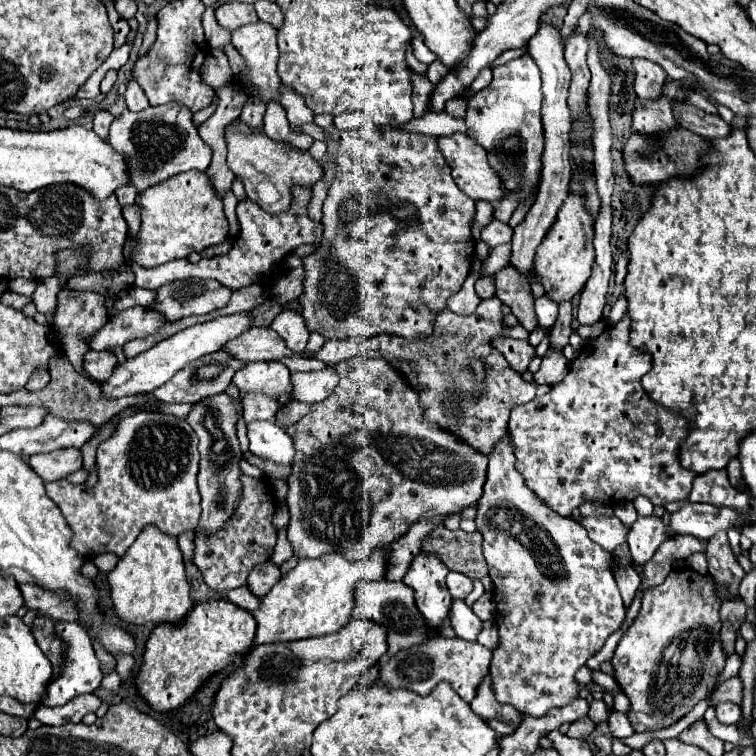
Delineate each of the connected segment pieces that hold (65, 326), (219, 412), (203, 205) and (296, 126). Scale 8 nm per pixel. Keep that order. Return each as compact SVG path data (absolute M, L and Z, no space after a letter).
M71 288L61 290L59 294L59 306L57 306L57 316L53 322L53 328L57 332L57 338L61 340L61 348L73 368L89 380L89 374L83 370L83 356L91 350L89 340L105 326L108 321L107 308L105 306L106 297L95 292L75 292Z
M227 392L207 396L193 404L191 412L187 414L187 422L193 426L193 430L199 436L199 452L201 452L201 468L199 468L199 492L201 492L201 520L199 530L211 534L221 528L221 524L227 520L229 514L233 514L233 508L237 506L239 494L241 494L241 470L239 470L239 458L241 448L237 440L237 422L243 416L243 400L233 398Z
M189 170L155 184L139 194L135 202L141 206L141 232L139 244L133 250L133 260L145 268L187 258L191 252L203 252L213 244L225 242L229 236L223 202L209 176L201 170Z
M285 86L281 88L281 104L287 112L287 120L293 132L301 132L305 124L313 124L315 114L305 106L301 96L297 96L291 88L285 88Z

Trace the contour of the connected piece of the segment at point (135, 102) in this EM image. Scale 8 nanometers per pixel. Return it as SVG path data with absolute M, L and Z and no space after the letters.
M135 78L127 82L125 100L127 100L127 108L129 108L129 110L143 110L143 108L149 106L149 102L147 102L147 98L145 98L145 92L141 90L141 86L137 84Z

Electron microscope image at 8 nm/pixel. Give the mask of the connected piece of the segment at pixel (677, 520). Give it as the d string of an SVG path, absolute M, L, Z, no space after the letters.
M687 504L669 518L675 534L691 534L699 540L709 540L719 530L729 530L743 522L745 516L737 516L737 512L729 508L717 508L713 504Z

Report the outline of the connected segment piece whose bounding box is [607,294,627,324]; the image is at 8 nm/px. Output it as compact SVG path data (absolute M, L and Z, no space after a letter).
M621 294L617 300L615 300L615 304L613 304L613 308L611 308L611 312L609 312L609 324L615 324L617 320L621 320L621 316L627 312L627 298Z

